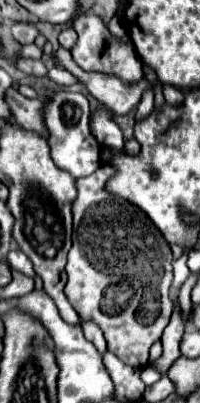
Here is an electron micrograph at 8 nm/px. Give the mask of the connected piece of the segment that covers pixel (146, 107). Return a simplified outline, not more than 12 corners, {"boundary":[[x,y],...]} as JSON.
{"boundary":[[146,90],[138,110],[136,122],[148,118],[154,110],[154,94]]}

